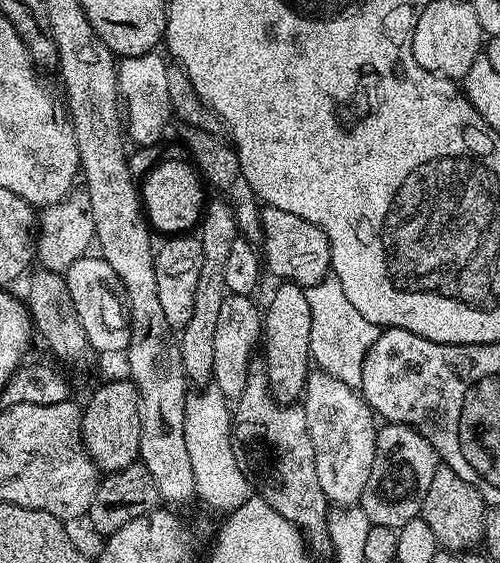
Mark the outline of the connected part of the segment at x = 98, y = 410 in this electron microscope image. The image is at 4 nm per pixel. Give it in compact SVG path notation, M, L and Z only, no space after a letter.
M124 380L125 382L105 382L93 395L89 398L89 403L84 403L81 411L81 443L85 446L85 450L89 454L89 459L97 465L98 471L112 472L114 470L122 470L127 468L131 463L138 461L139 458L139 400L137 399L137 386L132 380Z

